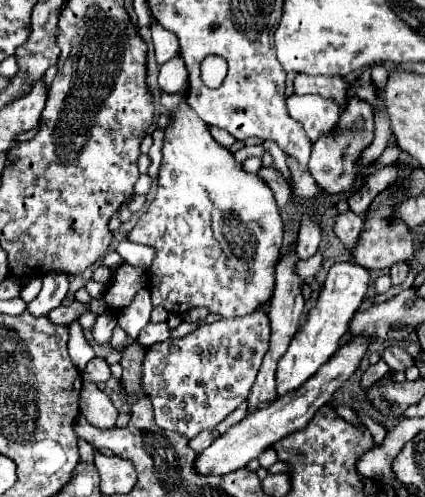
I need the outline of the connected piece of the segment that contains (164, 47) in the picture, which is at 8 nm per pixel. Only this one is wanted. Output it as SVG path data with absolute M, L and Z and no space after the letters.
M151 24L151 32L153 32L153 46L155 46L155 57L159 65L175 58L179 52L179 44L177 38L167 32L165 28L161 28L159 24Z

